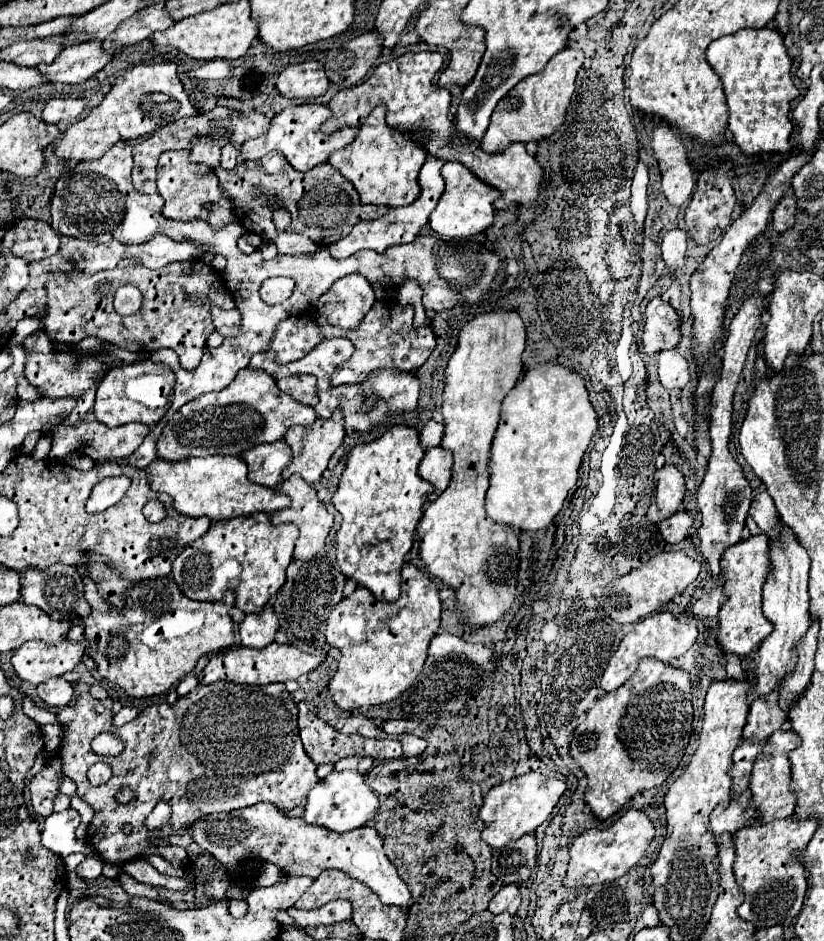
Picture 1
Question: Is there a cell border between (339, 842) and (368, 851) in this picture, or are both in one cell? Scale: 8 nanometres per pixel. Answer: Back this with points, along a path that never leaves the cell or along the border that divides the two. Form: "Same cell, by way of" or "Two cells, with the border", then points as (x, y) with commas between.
Same cell, by way of (352, 843)

